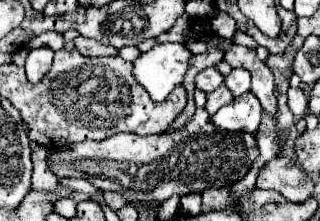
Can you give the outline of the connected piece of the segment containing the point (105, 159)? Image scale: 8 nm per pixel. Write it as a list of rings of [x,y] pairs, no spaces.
[[[199,108],[193,118],[173,134],[157,134],[157,136],[137,136],[137,134],[115,134],[113,138],[105,140],[85,140],[85,142],[71,142],[61,150],[49,150],[47,164],[49,170],[61,178],[85,178],[93,186],[101,190],[113,190],[125,194],[127,200],[133,202],[163,202],[173,194],[185,196],[189,192],[201,192],[209,186],[225,186],[231,182],[241,180],[253,158],[257,158],[259,150],[255,138],[251,134],[229,134],[227,130],[217,130],[213,126],[210,115],[205,108]]]

